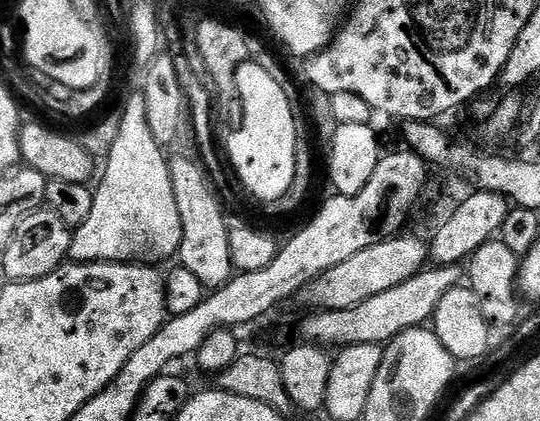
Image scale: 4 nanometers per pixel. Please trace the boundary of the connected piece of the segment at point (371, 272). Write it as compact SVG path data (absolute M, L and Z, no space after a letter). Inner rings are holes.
M400 233L382 239L377 245L369 245L369 249L353 253L353 257L341 261L341 265L333 265L333 269L317 276L305 288L305 295L311 298L312 308L336 311L361 305L361 301L369 301L369 297L377 297L377 293L385 293L385 289L393 289L401 285L401 281L409 281L409 277L424 270L429 263L428 244L424 240L422 243L415 235L407 234Z

